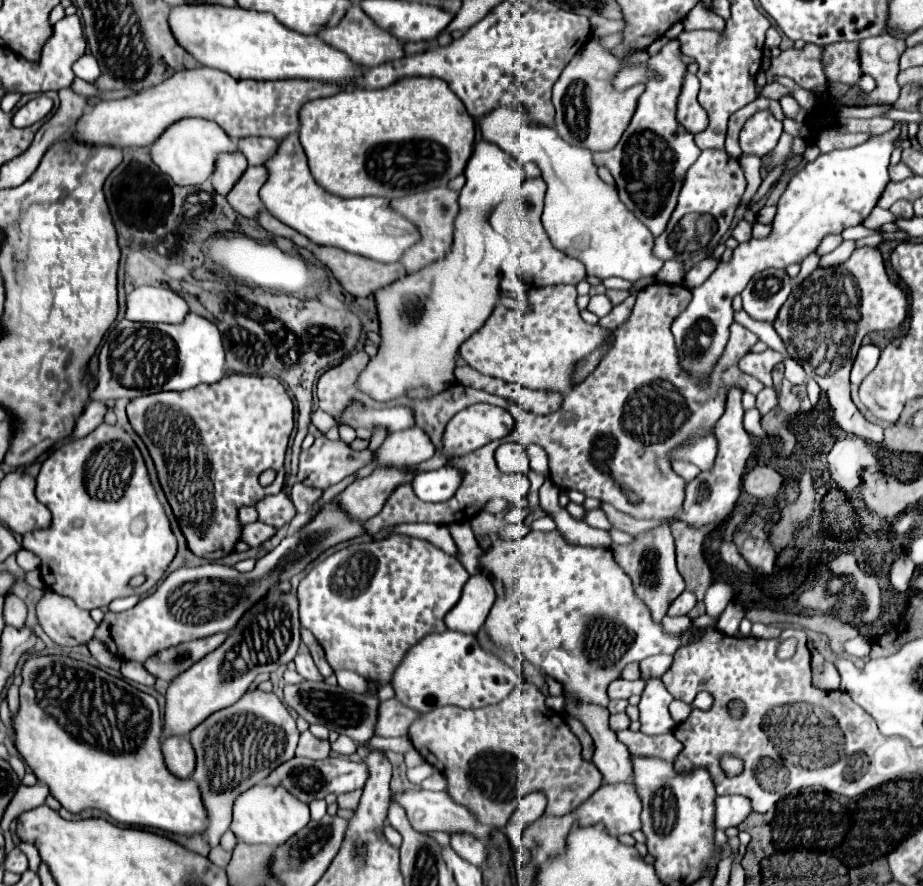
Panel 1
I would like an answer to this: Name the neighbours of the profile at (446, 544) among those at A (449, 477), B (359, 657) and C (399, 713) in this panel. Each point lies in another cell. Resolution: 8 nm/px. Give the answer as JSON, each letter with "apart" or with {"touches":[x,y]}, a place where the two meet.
{"A":"apart","B":{"touches":[426,540]},"C":"apart"}

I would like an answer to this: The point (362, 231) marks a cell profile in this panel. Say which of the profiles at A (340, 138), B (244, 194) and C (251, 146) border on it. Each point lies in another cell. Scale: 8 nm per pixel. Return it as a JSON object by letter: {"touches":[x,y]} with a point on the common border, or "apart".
{"A":{"touches":[323,186]},"B":{"touches":[262,185]},"C":{"touches":[273,154]}}

